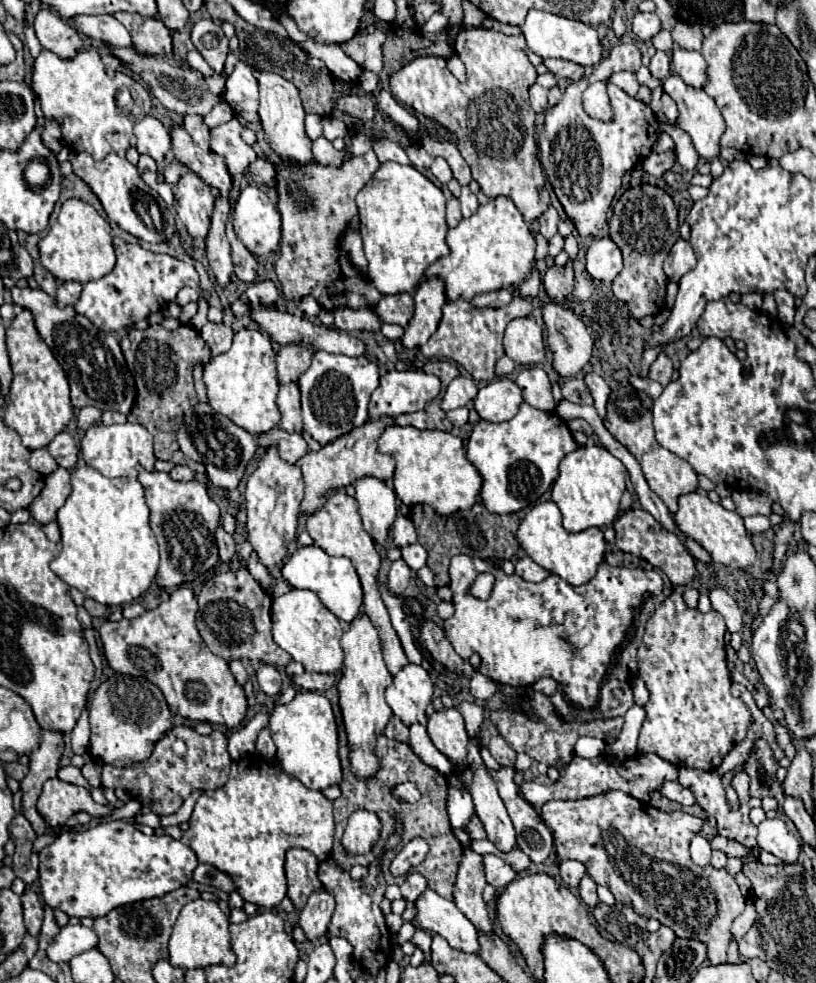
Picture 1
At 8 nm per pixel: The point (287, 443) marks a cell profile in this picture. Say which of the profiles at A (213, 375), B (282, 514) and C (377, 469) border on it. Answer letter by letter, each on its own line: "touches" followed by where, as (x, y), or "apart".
A: touches (267, 431)
B: touches (279, 454)
C: touches (301, 457)

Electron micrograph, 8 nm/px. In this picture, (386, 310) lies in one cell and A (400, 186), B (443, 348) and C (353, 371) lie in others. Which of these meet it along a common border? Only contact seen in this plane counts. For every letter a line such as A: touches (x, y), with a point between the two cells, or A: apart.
A: touches (398, 293)
B: apart
C: apart

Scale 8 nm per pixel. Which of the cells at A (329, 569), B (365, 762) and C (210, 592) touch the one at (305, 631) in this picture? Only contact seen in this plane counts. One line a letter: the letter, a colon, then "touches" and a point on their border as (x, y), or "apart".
A: touches (321, 602)
B: touches (342, 649)
C: touches (272, 634)

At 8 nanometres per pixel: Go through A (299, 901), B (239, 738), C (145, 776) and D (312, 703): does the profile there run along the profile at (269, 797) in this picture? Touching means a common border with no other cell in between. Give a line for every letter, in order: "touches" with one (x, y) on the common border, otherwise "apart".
A: touches (284, 862)
B: touches (244, 757)
C: touches (224, 784)
D: touches (297, 779)

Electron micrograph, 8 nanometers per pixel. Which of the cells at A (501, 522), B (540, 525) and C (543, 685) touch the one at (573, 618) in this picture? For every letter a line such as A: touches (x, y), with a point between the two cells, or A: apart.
A: touches (466, 555)
B: touches (580, 584)
C: touches (548, 677)

